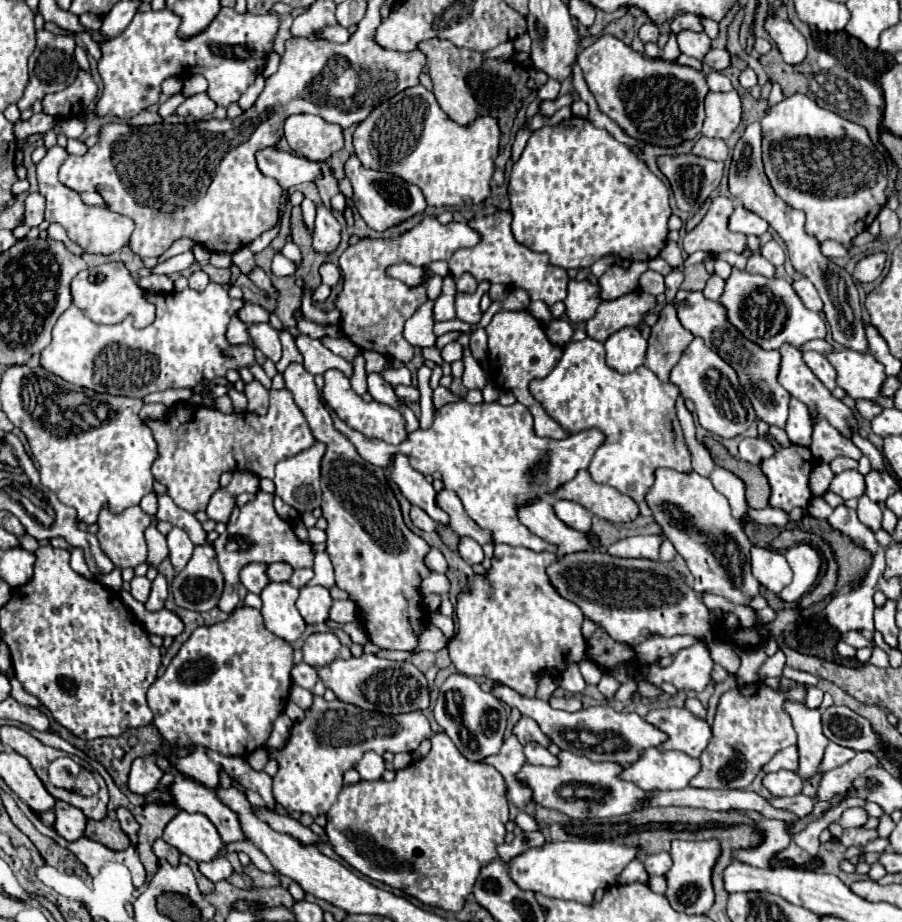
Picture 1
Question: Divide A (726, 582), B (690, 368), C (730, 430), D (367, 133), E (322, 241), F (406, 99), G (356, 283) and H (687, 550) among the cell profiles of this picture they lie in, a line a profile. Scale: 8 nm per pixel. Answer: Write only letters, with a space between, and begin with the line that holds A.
A H
B C
D F
E
G

